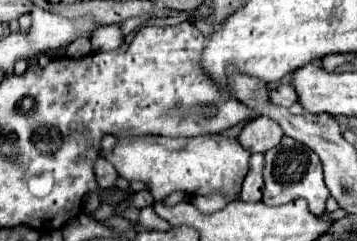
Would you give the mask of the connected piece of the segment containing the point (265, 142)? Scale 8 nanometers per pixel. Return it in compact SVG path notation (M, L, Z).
M260 115L250 119L242 133L238 135L240 145L246 147L250 153L266 153L270 149L274 149L280 141L282 141L284 133L280 131L280 125L274 123L272 119Z

